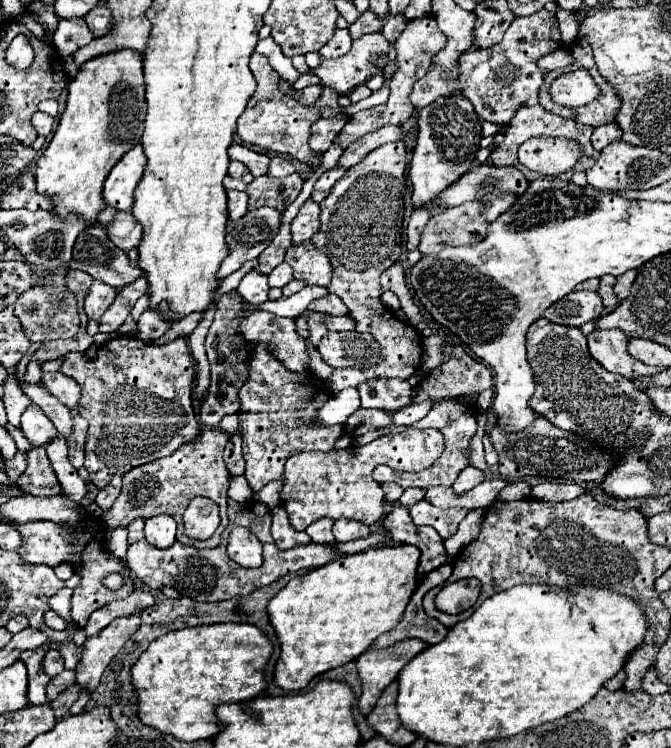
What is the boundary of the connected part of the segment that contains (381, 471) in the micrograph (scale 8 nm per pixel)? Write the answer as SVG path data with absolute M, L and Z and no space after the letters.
M444 398L440 402L436 402L432 406L432 410L426 414L426 418L422 418L420 422L415 423L416 428L436 428L444 434L444 454L430 466L426 468L424 472L410 472L410 474L400 474L388 466L378 466L374 468L374 480L378 484L384 484L384 482L396 482L400 484L402 488L432 488L432 486L452 486L454 480L458 478L458 474L470 466L468 462L468 456L470 456L470 442L476 434L476 428L478 428L478 420L476 420L476 410L472 408L470 402L466 400L460 400L460 398Z

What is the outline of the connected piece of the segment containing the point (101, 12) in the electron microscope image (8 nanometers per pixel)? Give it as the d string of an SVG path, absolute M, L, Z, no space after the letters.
M104 2L96 4L96 6L84 16L84 20L88 22L88 28L92 30L92 34L94 34L96 38L110 32L108 26L112 26L112 14L110 14L110 10L106 8Z

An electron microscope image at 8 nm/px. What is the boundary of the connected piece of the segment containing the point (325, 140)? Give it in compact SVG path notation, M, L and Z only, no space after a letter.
M332 116L332 118L320 118L318 122L314 122L314 126L310 128L310 148L314 152L326 152L328 146L332 144L332 140L336 138L336 134L342 130L342 126L346 124L346 116Z

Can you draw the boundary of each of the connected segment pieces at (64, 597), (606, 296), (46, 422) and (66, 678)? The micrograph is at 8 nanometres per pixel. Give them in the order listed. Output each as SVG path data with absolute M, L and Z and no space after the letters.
M62 588L54 598L50 598L50 608L60 614L66 622L72 622L70 617L70 596L72 596L72 590L70 588Z
M602 276L602 278L600 278L598 294L600 294L606 310L614 310L614 308L618 306L618 298L616 298L616 294L614 294L614 282L616 282L614 276Z
M30 402L30 406L24 410L22 414L22 424L20 424L22 432L26 434L26 438L30 438L32 446L44 446L48 444L52 438L58 436L58 432L54 430L54 424L50 422L50 418L42 412L42 408L34 402Z
M62 670L58 676L54 676L48 684L48 698L54 700L62 690L66 690L68 686L74 684L74 670Z

